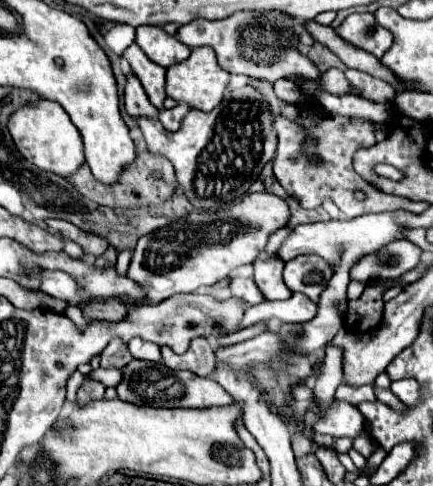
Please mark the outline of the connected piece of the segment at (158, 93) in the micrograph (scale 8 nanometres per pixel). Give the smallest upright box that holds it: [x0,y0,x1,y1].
[122,43,166,109]

